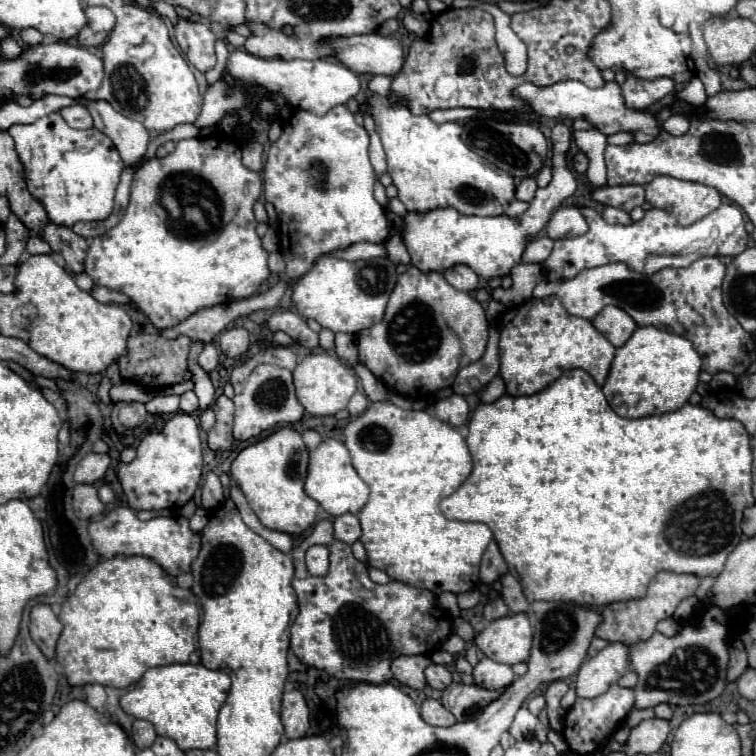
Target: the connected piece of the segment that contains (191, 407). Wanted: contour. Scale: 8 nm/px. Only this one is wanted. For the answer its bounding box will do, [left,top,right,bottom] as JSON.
[181,391,199,413]

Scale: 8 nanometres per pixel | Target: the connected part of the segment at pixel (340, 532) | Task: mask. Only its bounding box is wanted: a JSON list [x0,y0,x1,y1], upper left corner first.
[335,513,361,543]

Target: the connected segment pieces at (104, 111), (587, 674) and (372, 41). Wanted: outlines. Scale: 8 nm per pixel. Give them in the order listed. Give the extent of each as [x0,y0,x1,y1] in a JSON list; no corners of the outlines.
[[81,101,149,169],[575,643,629,699],[335,33,405,77]]

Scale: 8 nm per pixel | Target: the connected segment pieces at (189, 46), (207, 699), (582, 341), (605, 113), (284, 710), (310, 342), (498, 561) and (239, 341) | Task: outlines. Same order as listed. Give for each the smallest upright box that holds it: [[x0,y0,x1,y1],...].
[[175,19,215,71],[119,665,231,751],[499,297,615,395],[515,81,661,143],[281,691,309,739],[267,311,319,349],[481,541,507,583],[219,327,249,357]]

